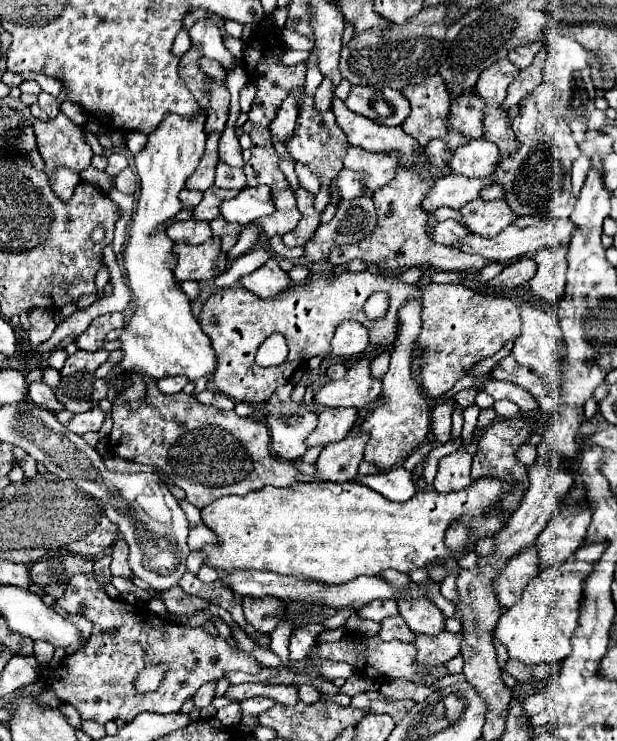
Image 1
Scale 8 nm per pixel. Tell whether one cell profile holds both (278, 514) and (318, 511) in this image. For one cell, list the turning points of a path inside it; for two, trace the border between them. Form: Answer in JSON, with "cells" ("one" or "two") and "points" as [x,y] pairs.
{"cells":"one","points":[[298,513]]}

